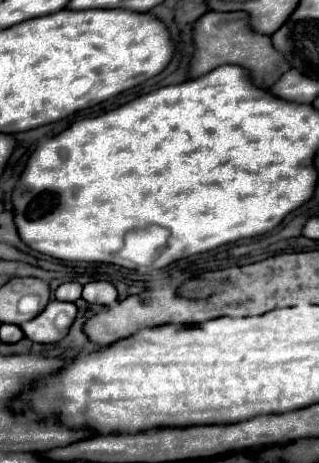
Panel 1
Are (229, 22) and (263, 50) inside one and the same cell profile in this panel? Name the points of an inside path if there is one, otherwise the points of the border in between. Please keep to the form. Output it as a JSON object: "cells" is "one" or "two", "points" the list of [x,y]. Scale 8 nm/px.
{"cells":"one","points":[[248,35]]}

